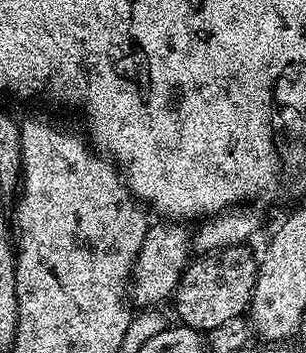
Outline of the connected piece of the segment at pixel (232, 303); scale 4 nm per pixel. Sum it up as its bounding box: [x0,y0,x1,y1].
[175,245,258,332]

